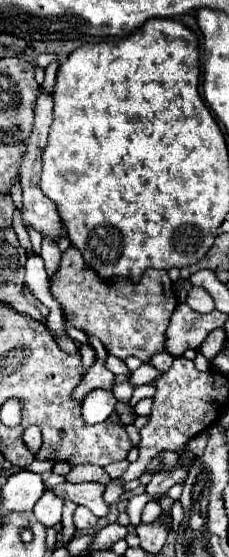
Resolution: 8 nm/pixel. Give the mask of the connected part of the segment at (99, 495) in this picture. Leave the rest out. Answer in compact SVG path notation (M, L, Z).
M59 483L55 487L49 487L49 491L55 491L61 499L69 499L77 505L85 505L93 511L95 517L105 517L109 511L109 505L103 501L105 487L101 483Z

